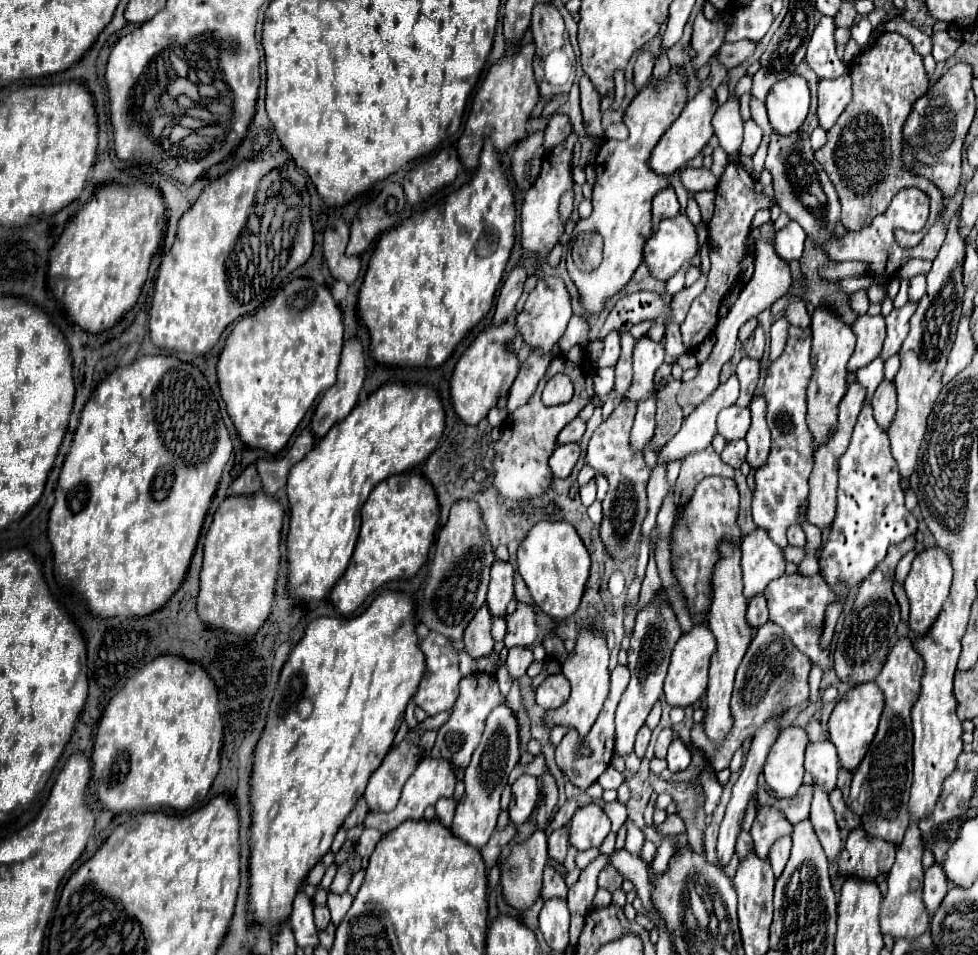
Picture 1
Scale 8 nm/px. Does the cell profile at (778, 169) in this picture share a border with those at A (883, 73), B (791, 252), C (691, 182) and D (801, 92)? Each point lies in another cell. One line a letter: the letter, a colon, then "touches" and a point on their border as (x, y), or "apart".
A: touches (831, 181)
B: touches (801, 226)
C: apart
D: touches (785, 135)

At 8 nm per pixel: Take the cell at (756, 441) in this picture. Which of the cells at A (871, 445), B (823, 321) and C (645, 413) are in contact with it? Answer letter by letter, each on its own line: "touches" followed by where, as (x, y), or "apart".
A: apart
B: apart
C: apart

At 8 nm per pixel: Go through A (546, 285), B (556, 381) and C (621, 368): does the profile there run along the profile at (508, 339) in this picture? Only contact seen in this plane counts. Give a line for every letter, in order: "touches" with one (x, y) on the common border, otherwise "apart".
A: touches (517, 332)
B: apart
C: apart

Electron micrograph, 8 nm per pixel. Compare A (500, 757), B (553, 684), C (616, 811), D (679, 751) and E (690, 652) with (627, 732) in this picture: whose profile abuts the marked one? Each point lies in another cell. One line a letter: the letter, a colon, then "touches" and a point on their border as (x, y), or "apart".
A: apart
B: apart
C: apart
D: apart
E: touches (669, 664)

